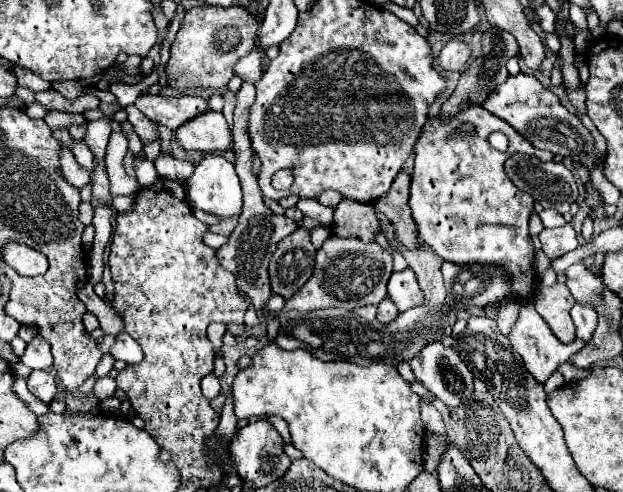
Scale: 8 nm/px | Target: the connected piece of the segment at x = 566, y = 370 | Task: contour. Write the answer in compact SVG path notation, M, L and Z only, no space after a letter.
M562 364L558 368L558 372L562 372L566 382L578 382L578 380L582 380L582 378L586 378L590 374L590 370L580 370L580 368L574 368L572 364Z

